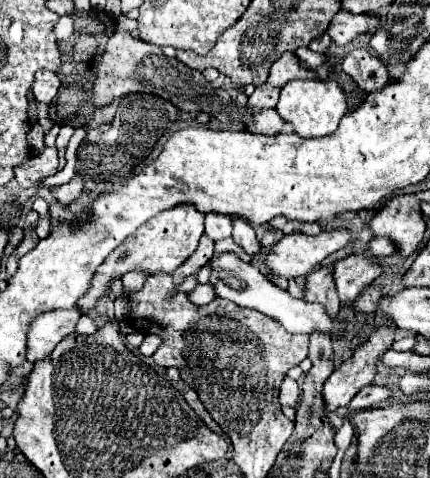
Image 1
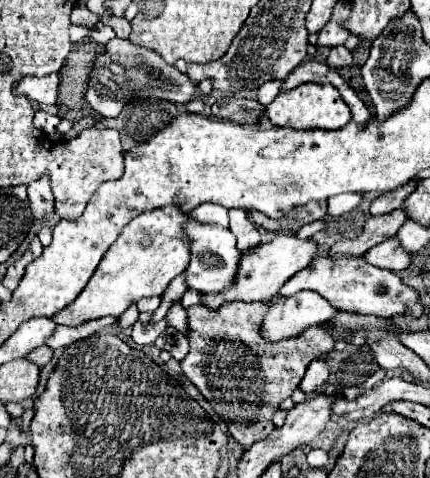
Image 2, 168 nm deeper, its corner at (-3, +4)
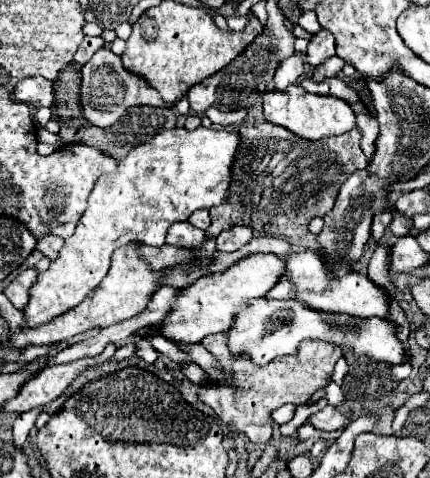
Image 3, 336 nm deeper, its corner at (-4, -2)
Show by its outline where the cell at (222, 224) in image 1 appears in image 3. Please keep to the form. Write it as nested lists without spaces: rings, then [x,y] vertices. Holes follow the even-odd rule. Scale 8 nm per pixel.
[[[196,210],[196,212],[188,218],[188,222],[194,224],[196,228],[200,228],[200,230],[206,230],[206,228],[210,226],[210,214],[208,214],[208,210]]]

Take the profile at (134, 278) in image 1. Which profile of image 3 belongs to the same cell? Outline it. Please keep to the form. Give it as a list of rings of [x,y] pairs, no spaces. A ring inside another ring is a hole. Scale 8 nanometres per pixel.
[[[108,344],[104,348],[102,354],[92,356],[92,358],[82,358],[82,360],[74,360],[68,364],[60,364],[60,366],[46,366],[38,376],[30,378],[18,392],[16,398],[8,400],[6,406],[2,408],[2,412],[8,414],[20,414],[26,410],[32,410],[36,406],[44,406],[50,404],[52,400],[60,398],[66,388],[88,368],[100,366],[102,362],[110,360],[112,354],[116,352],[114,344]]]

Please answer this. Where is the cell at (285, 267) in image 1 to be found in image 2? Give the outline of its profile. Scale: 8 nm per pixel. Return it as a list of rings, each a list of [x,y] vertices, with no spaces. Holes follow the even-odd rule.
[[[277,234],[271,242],[261,244],[253,254],[241,256],[241,266],[237,274],[237,282],[233,288],[219,294],[203,294],[203,304],[209,308],[219,308],[225,302],[241,300],[241,302],[269,302],[279,288],[301,268],[307,268],[319,256],[319,246],[311,238],[297,238],[295,234]]]

